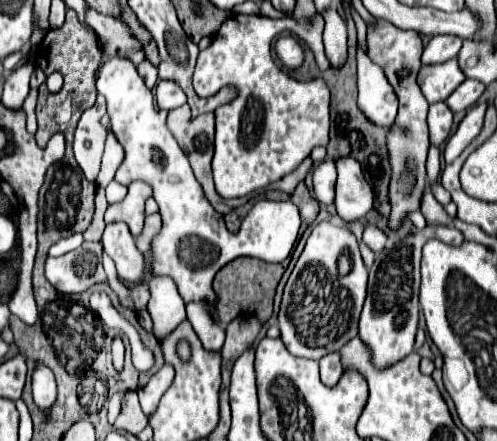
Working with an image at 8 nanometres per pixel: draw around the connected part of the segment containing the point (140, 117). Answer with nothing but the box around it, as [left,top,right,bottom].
[97,58,301,306]

